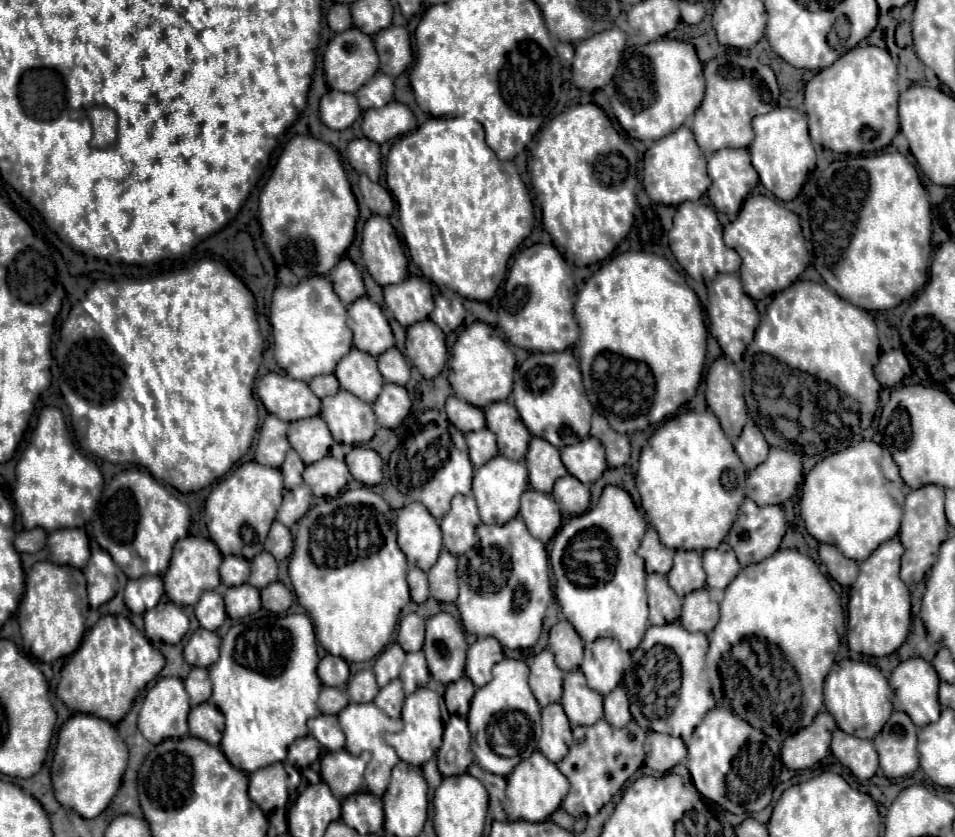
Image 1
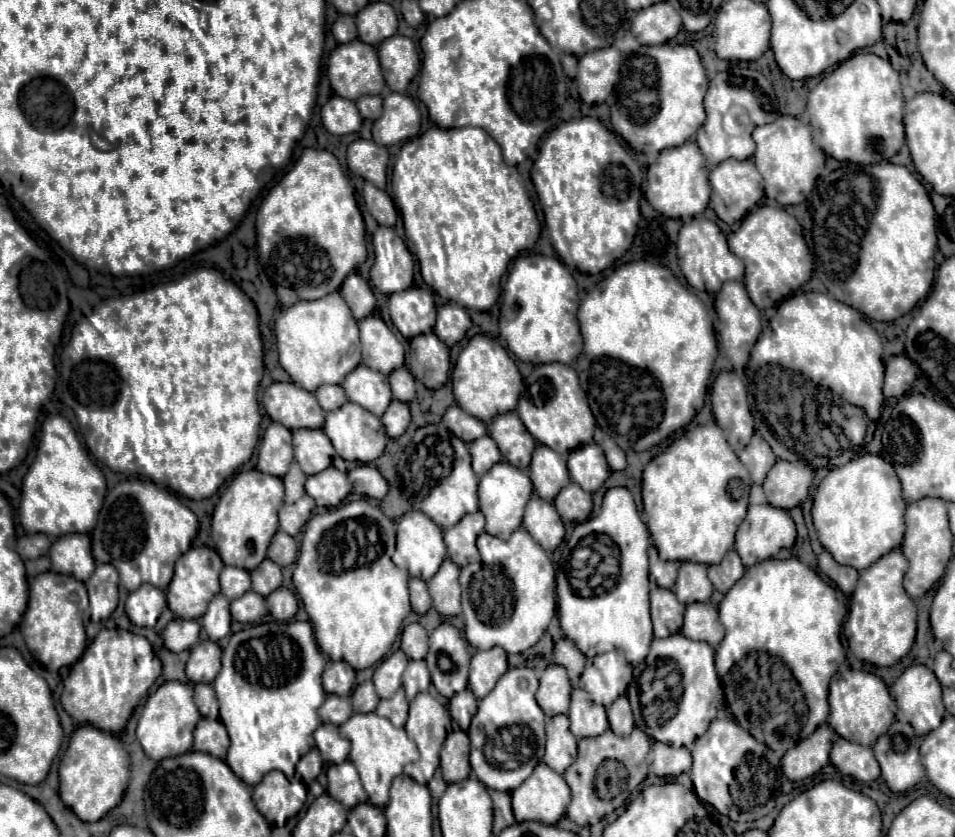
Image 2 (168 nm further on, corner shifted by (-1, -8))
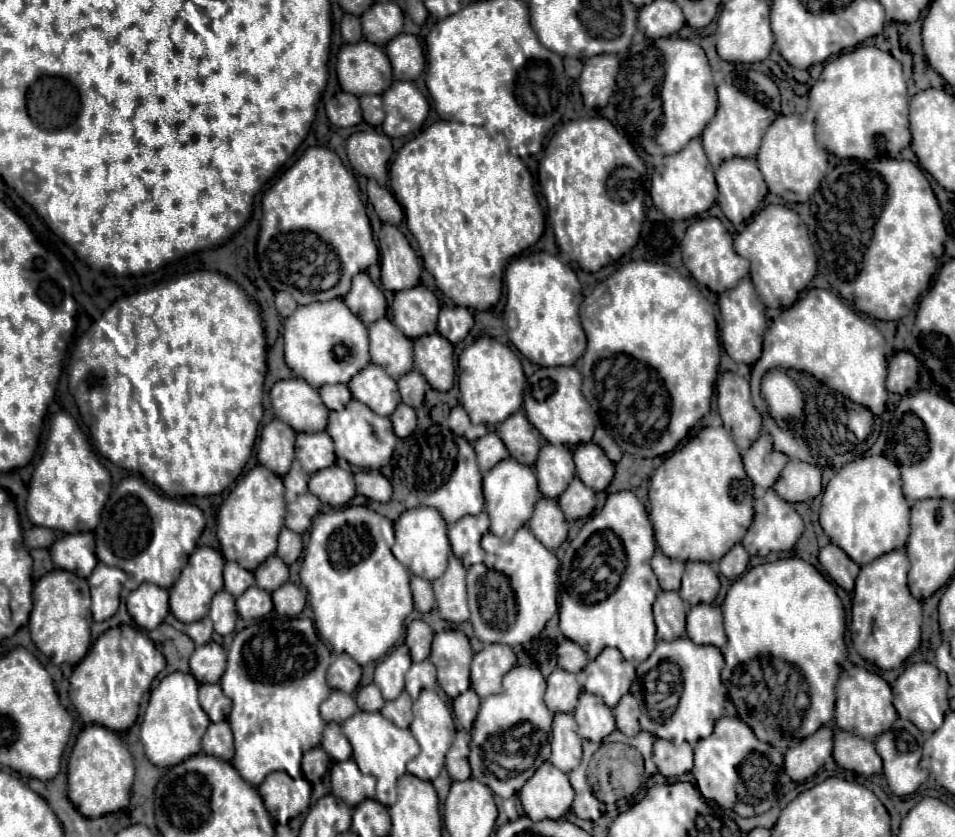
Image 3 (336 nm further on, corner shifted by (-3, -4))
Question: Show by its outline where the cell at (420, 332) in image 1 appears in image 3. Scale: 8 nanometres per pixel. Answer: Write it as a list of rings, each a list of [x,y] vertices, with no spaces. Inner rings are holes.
[[[423,335],[415,339],[415,369],[437,391],[449,391],[455,383],[453,345],[443,335]]]

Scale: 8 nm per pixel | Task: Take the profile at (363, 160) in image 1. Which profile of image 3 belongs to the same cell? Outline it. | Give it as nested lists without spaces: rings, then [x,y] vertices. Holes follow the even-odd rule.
[[[357,131],[347,139],[347,157],[359,175],[375,179],[379,185],[387,181],[387,167],[393,155],[391,139],[375,131]]]

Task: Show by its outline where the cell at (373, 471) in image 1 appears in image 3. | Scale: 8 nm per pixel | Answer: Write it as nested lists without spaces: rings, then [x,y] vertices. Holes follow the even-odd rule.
[[[361,471],[355,475],[357,493],[367,499],[387,503],[391,499],[391,483],[381,475],[381,471]]]

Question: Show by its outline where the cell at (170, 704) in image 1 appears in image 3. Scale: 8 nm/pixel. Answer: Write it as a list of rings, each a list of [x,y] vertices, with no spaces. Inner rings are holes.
[[[181,671],[167,675],[151,691],[151,699],[141,723],[141,741],[147,759],[155,767],[175,767],[175,763],[183,763],[183,759],[201,753],[203,731],[207,731],[211,721],[207,719],[207,713],[199,705],[197,691],[199,691],[197,679],[191,673]]]

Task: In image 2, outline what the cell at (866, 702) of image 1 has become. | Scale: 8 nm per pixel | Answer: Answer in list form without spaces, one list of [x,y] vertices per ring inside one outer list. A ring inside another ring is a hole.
[[[847,669],[843,673],[837,673],[829,685],[829,707],[831,707],[829,725],[835,732],[853,743],[869,747],[879,739],[879,735],[883,735],[889,729],[889,725],[895,719],[891,711],[891,695],[887,685],[883,683],[881,677],[867,671]]]

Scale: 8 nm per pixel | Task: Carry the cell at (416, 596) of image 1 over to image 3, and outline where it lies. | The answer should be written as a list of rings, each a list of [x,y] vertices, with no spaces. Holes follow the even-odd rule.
[[[411,577],[411,591],[413,591],[415,609],[419,613],[429,613],[435,607],[435,597],[433,597],[431,581],[419,579],[419,577]]]

